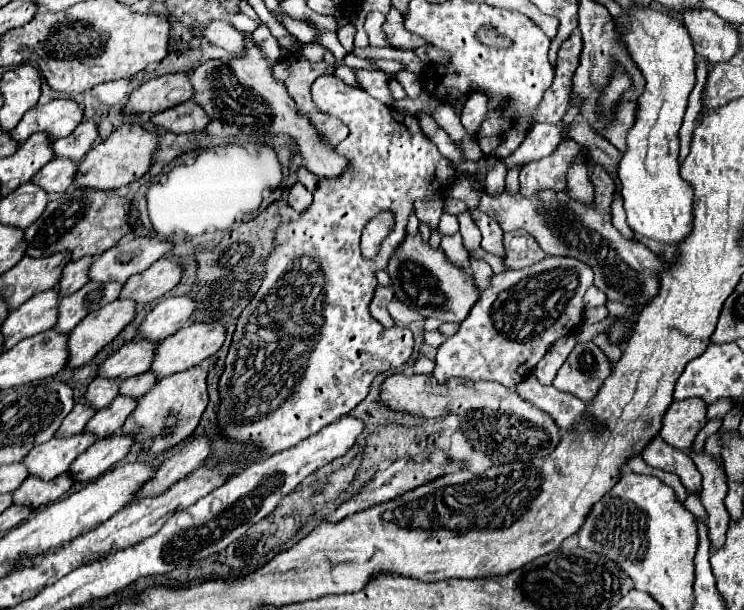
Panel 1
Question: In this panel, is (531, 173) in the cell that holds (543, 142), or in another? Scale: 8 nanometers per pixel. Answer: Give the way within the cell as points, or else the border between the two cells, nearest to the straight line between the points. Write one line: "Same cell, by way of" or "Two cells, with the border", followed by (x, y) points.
Two cells, with the border (524, 166), (552, 154), (563, 140), (563, 137), (566, 136)

